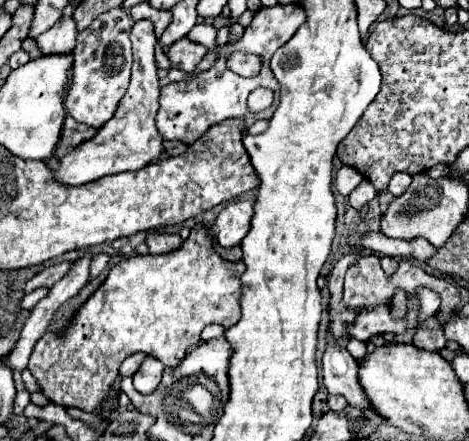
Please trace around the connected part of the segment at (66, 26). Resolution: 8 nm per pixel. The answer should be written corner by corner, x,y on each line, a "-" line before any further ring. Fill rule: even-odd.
62,18
58,20
48,32
44,32
42,36
36,38
42,54
68,54
70,50
74,50
76,44
76,22
74,18

